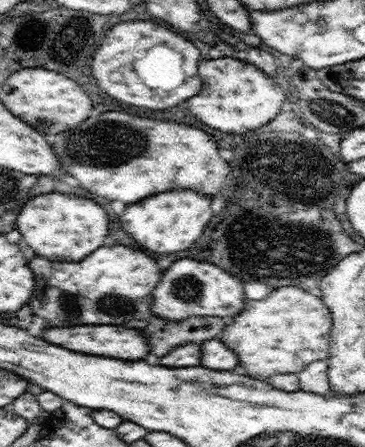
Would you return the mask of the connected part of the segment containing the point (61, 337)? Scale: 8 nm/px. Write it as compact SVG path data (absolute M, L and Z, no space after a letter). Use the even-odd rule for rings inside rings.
M77 325L77 327L49 327L43 331L43 337L53 343L61 345L65 349L73 349L87 355L101 355L101 357L117 357L117 359L143 359L149 353L149 345L145 341L145 333L139 329L127 329L123 325Z

